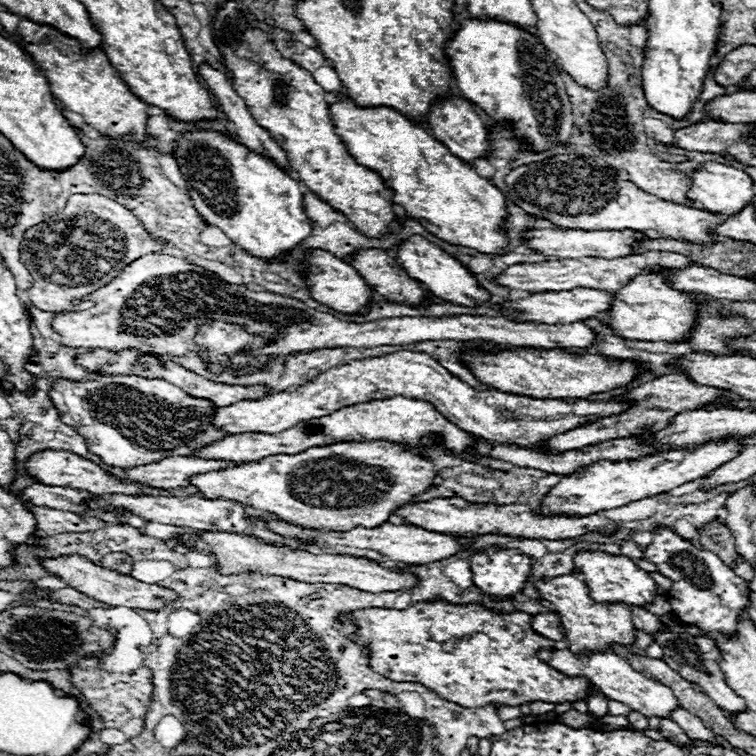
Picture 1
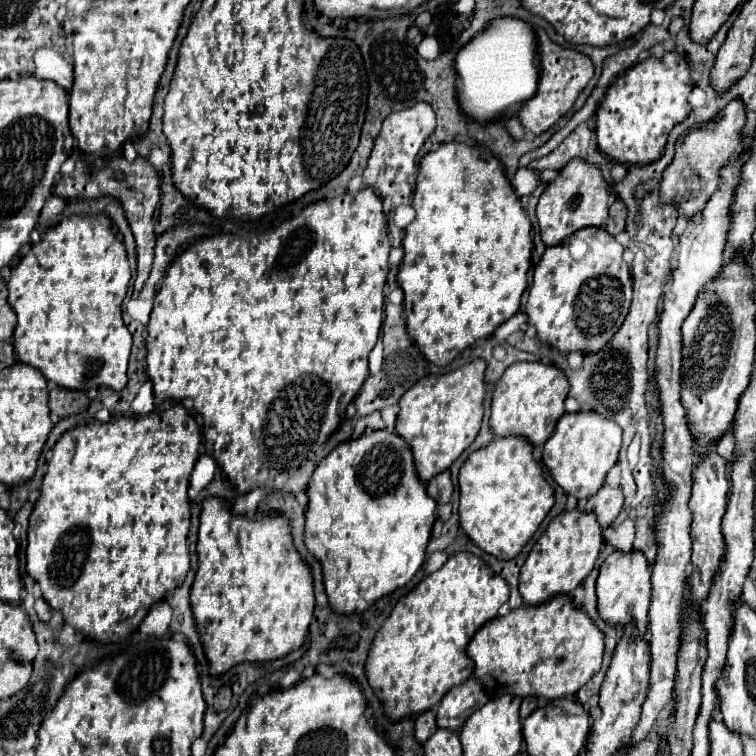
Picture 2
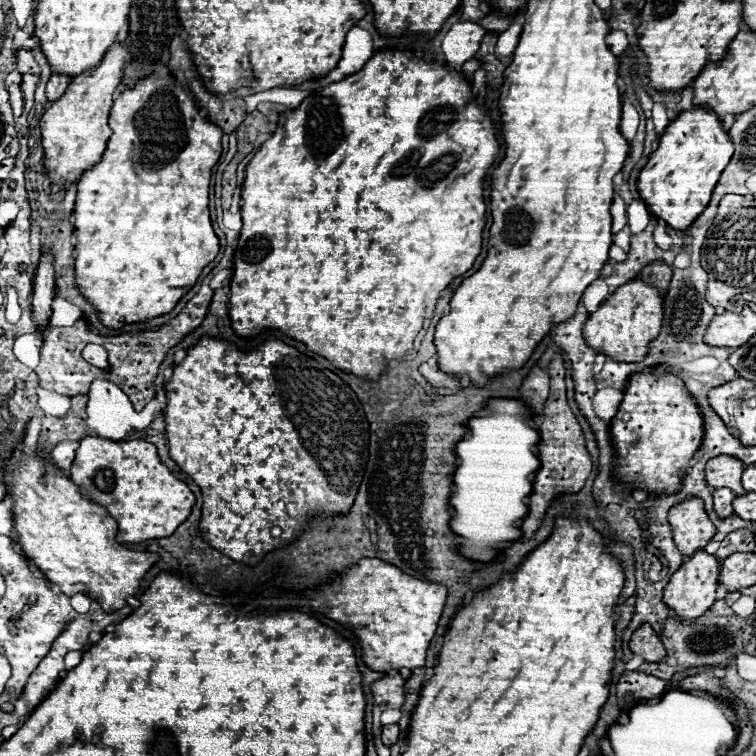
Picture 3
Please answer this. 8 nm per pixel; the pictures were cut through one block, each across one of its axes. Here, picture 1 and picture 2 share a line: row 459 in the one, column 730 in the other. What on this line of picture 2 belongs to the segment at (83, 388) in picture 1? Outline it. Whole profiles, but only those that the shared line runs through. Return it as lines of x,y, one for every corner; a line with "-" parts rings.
734,98
726,108
720,110
722,116
712,118
704,126
696,126
690,130
680,142
676,142
676,152
668,168
664,170
664,178
660,182
660,200
674,204
688,220
692,220
708,198
720,186
720,170
734,162
742,154
742,130
746,122
746,104
740,98

